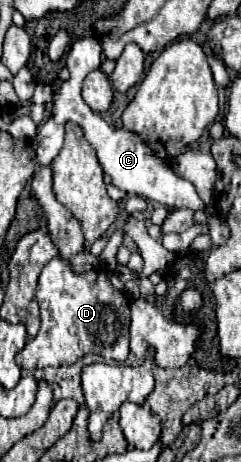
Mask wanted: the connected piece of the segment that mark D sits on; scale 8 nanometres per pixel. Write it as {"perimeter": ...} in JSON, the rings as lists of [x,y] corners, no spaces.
{"perimeter":[[[54,258],[48,262],[38,278],[38,300],[42,326],[36,338],[26,343],[25,347],[16,354],[16,362],[20,368],[46,368],[46,366],[62,366],[74,364],[86,354],[100,354],[104,358],[112,358],[116,362],[124,362],[130,354],[128,350],[128,328],[130,328],[130,302],[120,290],[116,290],[110,282],[112,272],[104,268],[92,268],[90,272],[78,274],[70,268],[70,260]]]}

